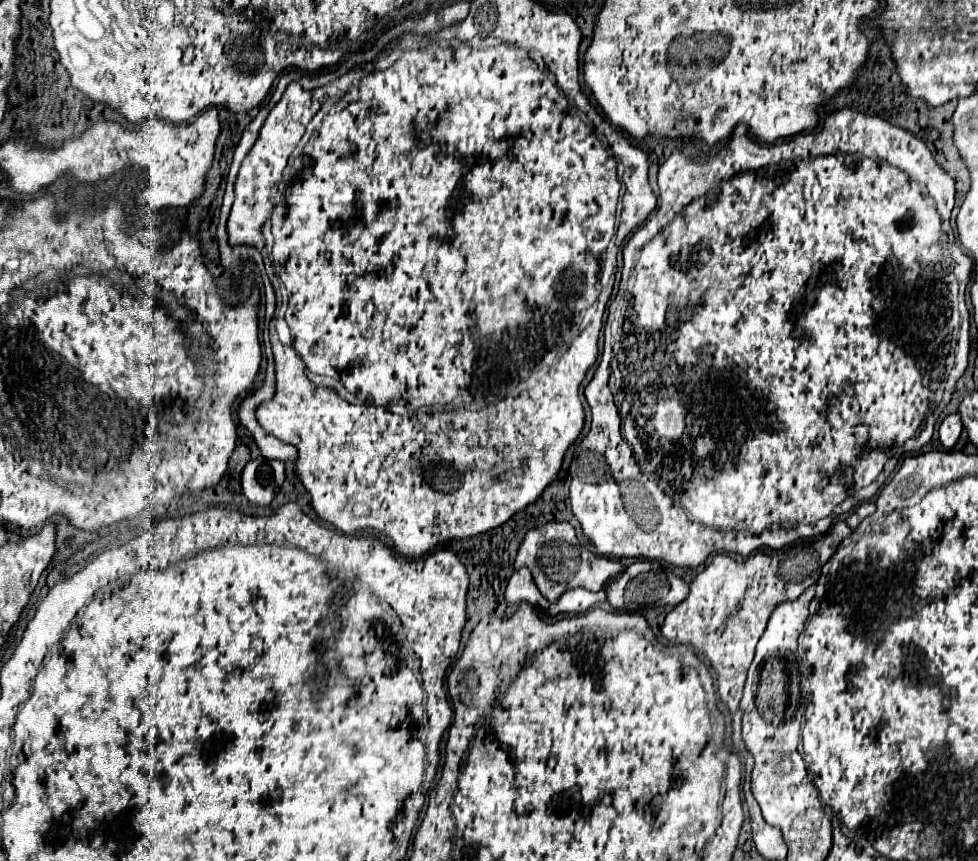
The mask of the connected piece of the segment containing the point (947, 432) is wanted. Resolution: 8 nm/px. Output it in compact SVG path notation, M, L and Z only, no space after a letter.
M950 414L944 418L942 426L940 426L940 442L944 448L952 448L958 438L960 438L960 432L962 432L962 420L960 420L960 414Z

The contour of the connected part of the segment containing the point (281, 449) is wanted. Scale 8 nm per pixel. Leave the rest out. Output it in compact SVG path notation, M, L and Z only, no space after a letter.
M262 426L250 428L250 434L252 434L252 438L254 438L262 456L272 458L272 460L282 460L282 462L294 462L296 448L292 444L286 444L286 442L278 440L276 436L268 434Z

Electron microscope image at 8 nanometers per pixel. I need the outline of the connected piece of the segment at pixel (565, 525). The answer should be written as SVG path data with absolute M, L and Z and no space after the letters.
M548 522L544 528L528 530L518 548L514 566L530 568L540 594L548 602L556 602L562 592L566 592L568 588L574 588L574 586L582 586L592 592L598 592L608 584L608 580L612 580L616 574L626 570L624 564L610 560L606 556L598 556L598 554L590 552L588 548L584 548L570 522Z

